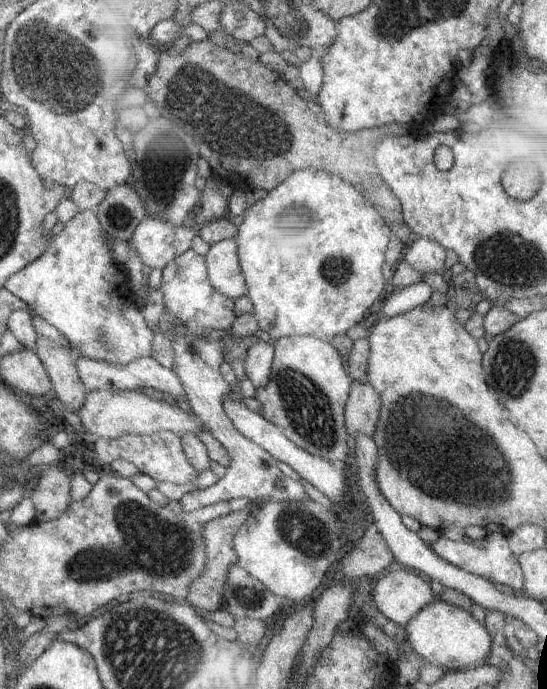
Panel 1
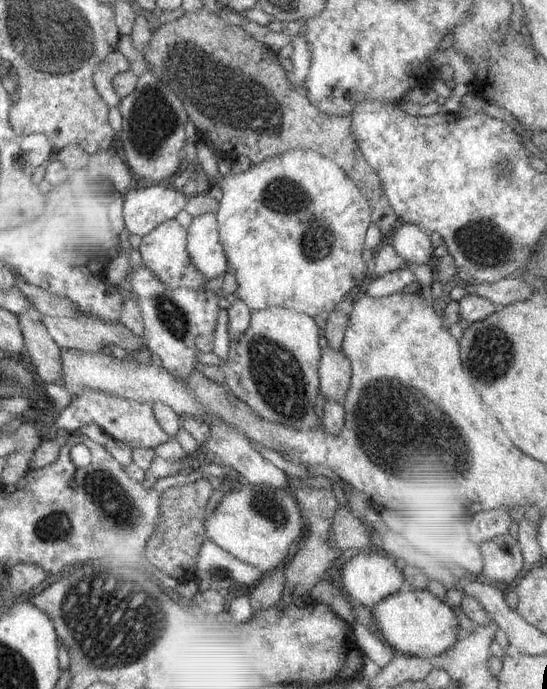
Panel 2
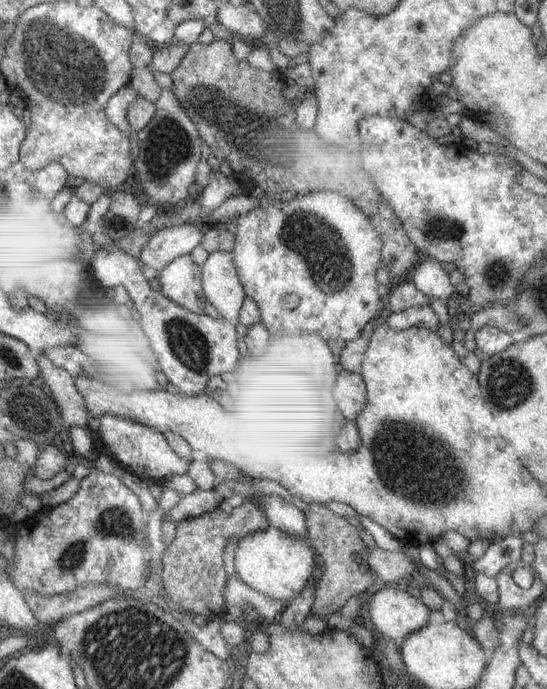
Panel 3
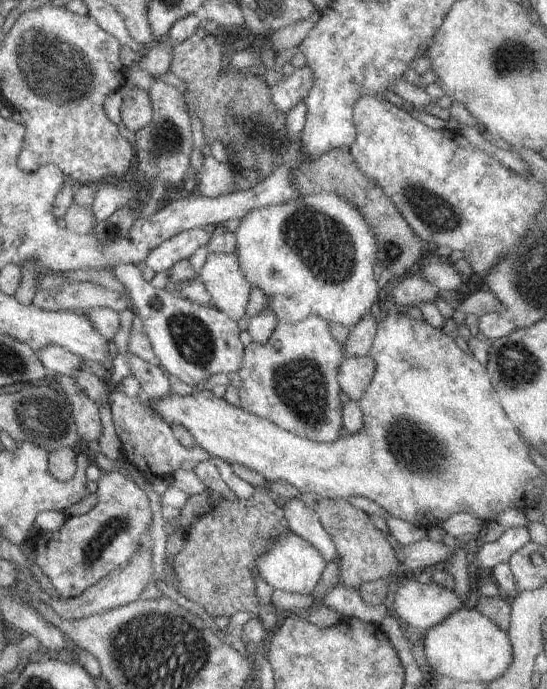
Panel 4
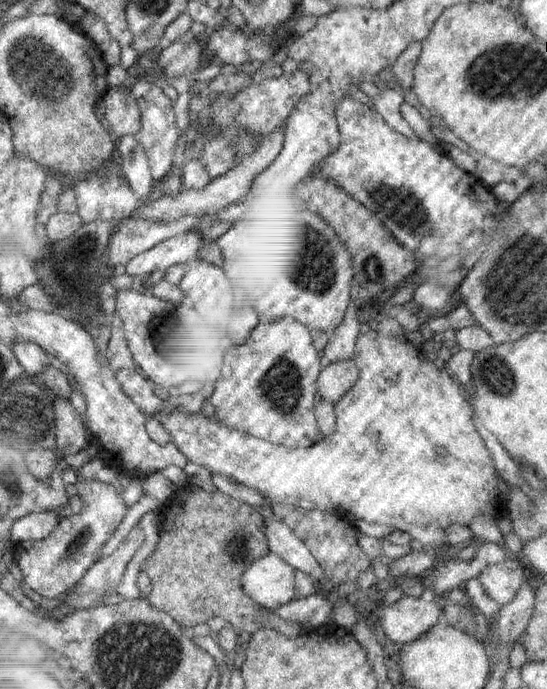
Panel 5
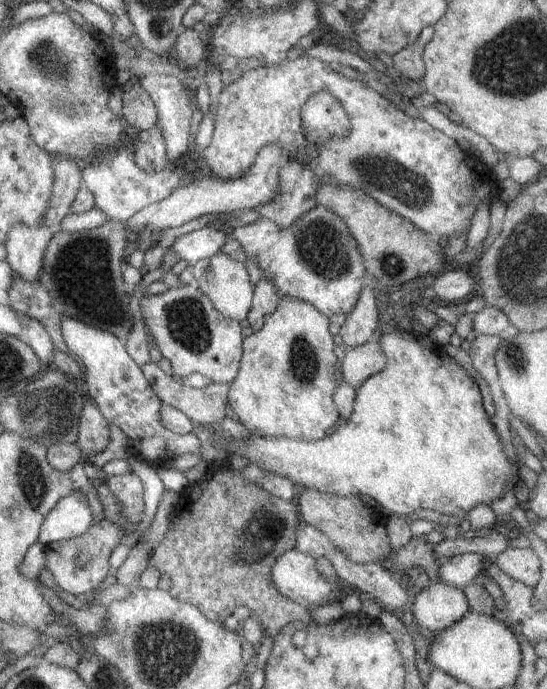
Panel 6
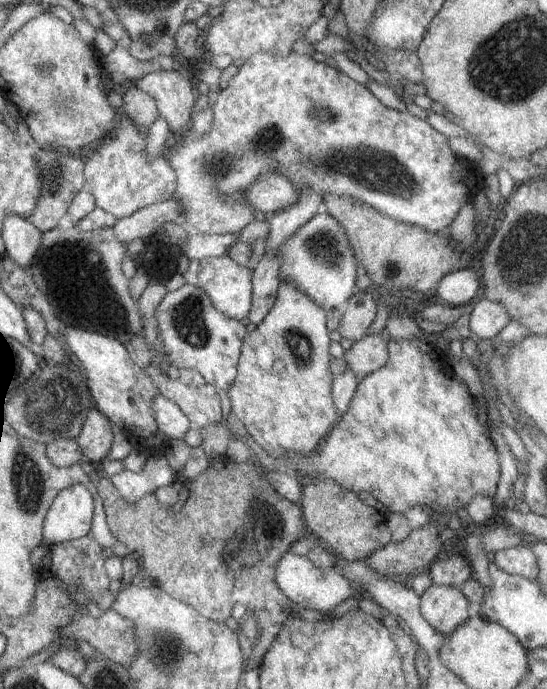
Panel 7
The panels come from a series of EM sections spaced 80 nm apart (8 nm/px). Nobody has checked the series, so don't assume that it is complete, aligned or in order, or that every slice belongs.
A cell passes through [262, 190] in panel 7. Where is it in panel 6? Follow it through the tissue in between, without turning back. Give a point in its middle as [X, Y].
[258, 186]

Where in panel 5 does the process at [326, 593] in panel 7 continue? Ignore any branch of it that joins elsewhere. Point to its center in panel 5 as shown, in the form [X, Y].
[270, 582]

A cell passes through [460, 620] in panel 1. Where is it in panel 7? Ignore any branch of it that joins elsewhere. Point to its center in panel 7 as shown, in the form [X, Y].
[487, 658]

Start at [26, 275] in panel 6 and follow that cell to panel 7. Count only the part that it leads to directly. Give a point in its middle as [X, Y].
[23, 241]

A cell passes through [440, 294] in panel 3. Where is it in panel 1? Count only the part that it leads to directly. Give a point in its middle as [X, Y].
[428, 257]

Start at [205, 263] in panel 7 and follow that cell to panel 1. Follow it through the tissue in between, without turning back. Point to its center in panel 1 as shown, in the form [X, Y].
[225, 274]

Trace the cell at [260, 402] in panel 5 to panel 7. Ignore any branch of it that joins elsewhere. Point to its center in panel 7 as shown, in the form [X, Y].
[283, 390]

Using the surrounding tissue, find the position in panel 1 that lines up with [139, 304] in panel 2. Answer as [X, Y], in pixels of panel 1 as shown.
[161, 337]

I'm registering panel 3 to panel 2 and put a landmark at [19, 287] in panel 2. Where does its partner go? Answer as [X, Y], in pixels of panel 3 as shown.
[36, 321]

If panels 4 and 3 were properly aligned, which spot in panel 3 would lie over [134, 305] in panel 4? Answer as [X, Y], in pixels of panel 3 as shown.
[130, 304]

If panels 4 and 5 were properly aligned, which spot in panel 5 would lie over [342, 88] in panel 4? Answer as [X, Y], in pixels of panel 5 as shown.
[328, 98]

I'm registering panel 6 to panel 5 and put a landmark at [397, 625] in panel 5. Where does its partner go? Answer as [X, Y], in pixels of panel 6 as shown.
[423, 613]

